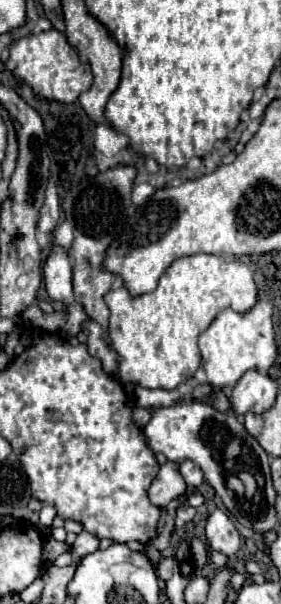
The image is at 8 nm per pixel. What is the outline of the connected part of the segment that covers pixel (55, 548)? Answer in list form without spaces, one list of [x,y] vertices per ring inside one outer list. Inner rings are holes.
[[[49,539],[49,541],[45,541],[45,545],[43,545],[43,559],[45,559],[45,561],[49,559],[49,563],[53,563],[53,559],[57,559],[63,551],[69,551],[69,545],[57,543],[57,541]]]

